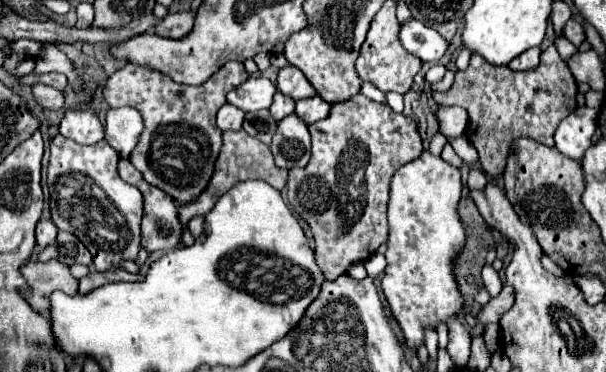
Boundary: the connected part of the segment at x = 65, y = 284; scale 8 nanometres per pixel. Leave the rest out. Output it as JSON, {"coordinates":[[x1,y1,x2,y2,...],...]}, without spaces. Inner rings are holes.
{"coordinates":[[58,260,50,262,28,262,22,266,22,274,32,286,32,292,26,296,30,306,50,318,50,294,56,290,66,292,68,296,78,294,78,280,70,274,70,268]]}

